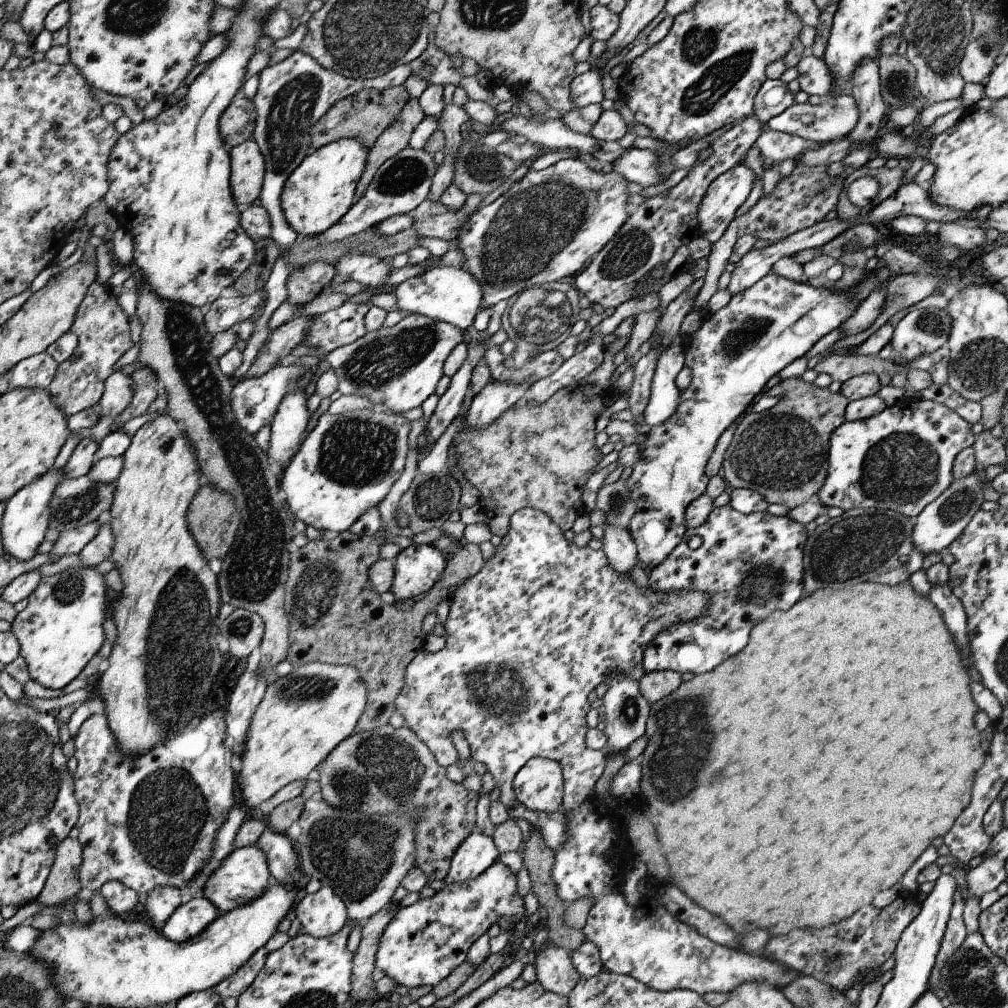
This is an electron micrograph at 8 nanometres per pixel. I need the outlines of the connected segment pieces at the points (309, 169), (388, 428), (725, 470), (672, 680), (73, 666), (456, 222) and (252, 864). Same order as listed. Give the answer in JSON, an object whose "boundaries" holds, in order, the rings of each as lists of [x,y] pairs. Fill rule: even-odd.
{"boundaries":[[[[340,139],[316,149],[288,176],[282,189],[280,206],[286,222],[300,235],[314,237],[326,232],[349,212],[356,182],[360,180],[368,149],[356,139]]],[[[376,408],[356,409],[339,415],[332,415],[328,411],[323,413],[314,429],[302,441],[300,450],[282,469],[281,490],[285,492],[289,509],[296,519],[328,534],[348,531],[369,506],[378,506],[384,500],[394,482],[400,478],[406,462],[410,428],[410,421],[404,415]]],[[[800,377],[780,381],[779,403],[759,413],[749,413],[736,428],[731,444],[721,465],[721,475],[729,490],[750,489],[762,495],[769,505],[778,503],[793,509],[807,503],[821,489],[827,475],[827,450],[831,434],[846,420],[845,408],[849,400],[838,391],[832,393],[828,387],[820,388],[805,382]]],[[[673,670],[646,673],[639,680],[642,696],[650,703],[672,694],[682,683],[682,674]]],[[[80,564],[58,575],[41,577],[38,588],[28,597],[28,605],[15,616],[11,623],[11,630],[17,635],[20,643],[20,655],[28,666],[29,677],[44,688],[52,690],[64,688],[64,684],[72,682],[84,670],[96,652],[102,648],[102,642],[106,638],[102,624],[108,614],[108,602],[104,594],[106,584],[102,578],[104,575],[98,574],[95,567],[86,568]]],[[[469,194],[459,211],[448,210],[440,201],[426,199],[409,212],[412,217],[411,228],[422,237],[436,237],[453,244],[465,225],[464,220],[478,208],[483,198],[483,194]]],[[[255,844],[245,847],[234,848],[227,854],[219,867],[213,870],[213,875],[209,876],[209,881],[203,886],[203,896],[214,903],[220,914],[229,913],[240,905],[247,905],[250,901],[265,893],[265,888],[272,880],[269,873],[268,856]]]]}

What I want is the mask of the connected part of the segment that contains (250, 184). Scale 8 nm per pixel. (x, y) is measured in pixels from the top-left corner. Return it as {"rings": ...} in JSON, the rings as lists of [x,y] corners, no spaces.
{"rings":[[[246,140],[234,147],[230,154],[233,161],[232,193],[237,204],[252,205],[263,192],[265,157],[258,143]]]}

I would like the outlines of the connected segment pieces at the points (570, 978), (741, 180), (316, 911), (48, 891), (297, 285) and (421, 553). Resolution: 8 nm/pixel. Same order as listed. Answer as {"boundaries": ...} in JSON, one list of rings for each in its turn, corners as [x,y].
{"boundaries":[[[[549,938],[545,942],[542,949],[535,951],[535,973],[540,984],[549,991],[555,992],[562,996],[568,996],[574,985],[580,980],[580,976],[574,966],[571,956],[567,950],[558,945],[553,945]]],[[[744,163],[735,164],[730,170],[724,172],[713,180],[706,191],[697,212],[699,234],[706,238],[708,242],[714,244],[728,228],[732,219],[736,216],[736,211],[744,202],[752,190],[754,173]]],[[[326,885],[302,899],[296,906],[296,916],[306,933],[320,938],[332,936],[349,920],[346,905]]],[[[70,837],[60,841],[56,853],[45,888],[37,898],[38,902],[46,906],[71,902],[82,888],[80,870],[84,860],[84,848],[79,839]]],[[[318,261],[310,263],[302,269],[295,269],[287,278],[288,300],[291,304],[304,305],[315,299],[322,288],[334,278],[335,267]]],[[[412,543],[410,546],[402,549],[398,556],[395,556],[394,578],[389,588],[395,596],[395,600],[408,600],[418,594],[428,592],[434,583],[440,579],[440,575],[446,566],[448,553],[435,550],[431,545],[418,545]]]]}

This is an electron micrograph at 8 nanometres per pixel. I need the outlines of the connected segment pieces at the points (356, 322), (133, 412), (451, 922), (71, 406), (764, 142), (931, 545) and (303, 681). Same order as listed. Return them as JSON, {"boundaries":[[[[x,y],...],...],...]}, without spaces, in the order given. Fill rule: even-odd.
{"boundaries":[[[[346,301],[338,308],[329,309],[326,314],[314,317],[304,341],[328,352],[352,344],[368,331],[364,317],[370,307],[369,303]]],[[[147,365],[139,367],[129,374],[132,382],[133,397],[127,409],[113,420],[116,427],[122,427],[125,422],[147,413],[149,406],[158,398],[156,391],[157,375]]],[[[497,860],[479,877],[461,883],[447,881],[446,887],[436,891],[434,896],[418,899],[414,904],[401,908],[380,936],[375,954],[377,973],[390,977],[399,987],[408,990],[442,982],[467,960],[472,944],[502,916],[521,918],[528,915],[528,904],[518,893],[516,876]]],[[[98,282],[90,287],[90,294],[86,295],[86,300],[77,310],[71,331],[78,336],[77,348],[80,350],[80,358],[76,362],[70,362],[69,359],[64,361],[47,389],[52,395],[53,403],[68,417],[98,403],[104,381],[111,375],[114,362],[132,346],[127,314],[117,300],[110,298],[107,286]]],[[[768,129],[762,133],[755,144],[765,156],[766,161],[780,164],[787,158],[798,158],[807,148],[808,142],[795,134]]],[[[974,472],[965,479],[954,479],[946,491],[914,518],[911,541],[916,550],[924,556],[939,553],[940,550],[946,550],[962,534],[985,500],[981,478]]],[[[318,661],[309,662],[297,667],[286,676],[276,677],[267,687],[260,701],[260,704],[256,707],[254,714],[251,718],[250,726],[248,727],[246,733],[246,740],[243,746],[244,752],[241,754],[241,769],[238,771],[239,778],[239,796],[240,801],[244,804],[245,808],[250,810],[252,814],[256,813],[257,808],[264,802],[266,799],[269,799],[271,796],[274,796],[278,790],[284,788],[287,784],[297,780],[307,780],[308,774],[312,770],[318,768],[326,757],[341,744],[345,738],[348,738],[350,735],[354,734],[355,728],[358,720],[362,716],[363,710],[366,706],[368,700],[368,691],[365,687],[365,683],[362,682],[359,670],[356,667],[351,667],[350,665],[330,665],[329,663],[320,663]]]]}

